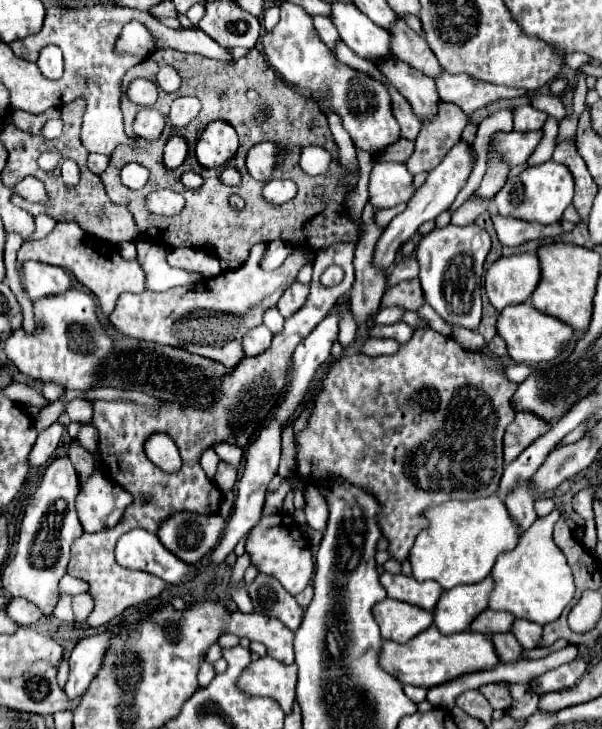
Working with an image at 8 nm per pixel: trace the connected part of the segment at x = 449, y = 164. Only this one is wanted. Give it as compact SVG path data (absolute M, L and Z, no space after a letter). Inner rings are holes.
M460 140L456 146L452 146L452 150L446 154L446 158L428 174L426 182L418 188L418 192L414 194L414 198L408 202L406 210L404 210L402 214L398 214L398 216L386 226L384 234L380 236L380 240L378 240L378 244L376 244L376 256L374 256L376 262L374 262L374 264L376 264L378 268L384 270L384 268L388 268L388 266L394 262L396 252L400 250L402 242L410 240L412 234L416 234L418 226L422 226L422 224L428 222L428 220L436 220L436 216L440 216L444 210L450 208L450 204L452 204L454 198L458 196L458 192L464 188L464 184L466 184L466 180L468 180L468 176L470 176L470 172L472 172L472 168L474 168L474 162L476 162L474 152L472 152L472 148L470 148L468 144L464 144L464 140Z

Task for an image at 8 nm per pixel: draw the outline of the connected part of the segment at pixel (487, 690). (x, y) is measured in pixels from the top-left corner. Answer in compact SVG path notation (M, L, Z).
M486 684L480 688L480 692L484 694L484 698L490 702L490 706L496 710L506 710L510 708L512 704L512 698L510 698L510 688L504 686L504 684Z

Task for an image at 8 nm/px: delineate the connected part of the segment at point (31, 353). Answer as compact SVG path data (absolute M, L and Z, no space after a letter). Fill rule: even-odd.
M68 290L60 296L48 296L34 302L36 332L26 334L22 328L12 332L6 340L8 360L26 376L40 382L56 382L62 388L72 390L94 390L104 382L102 362L110 356L114 348L112 336L100 324L96 316L94 298L82 290ZM44 324L44 328L40 326Z

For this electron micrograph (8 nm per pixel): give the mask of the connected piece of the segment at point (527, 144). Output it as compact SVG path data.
M508 132L508 134L496 134L490 146L494 146L510 166L520 166L532 156L540 140L542 132L528 132L528 134Z

